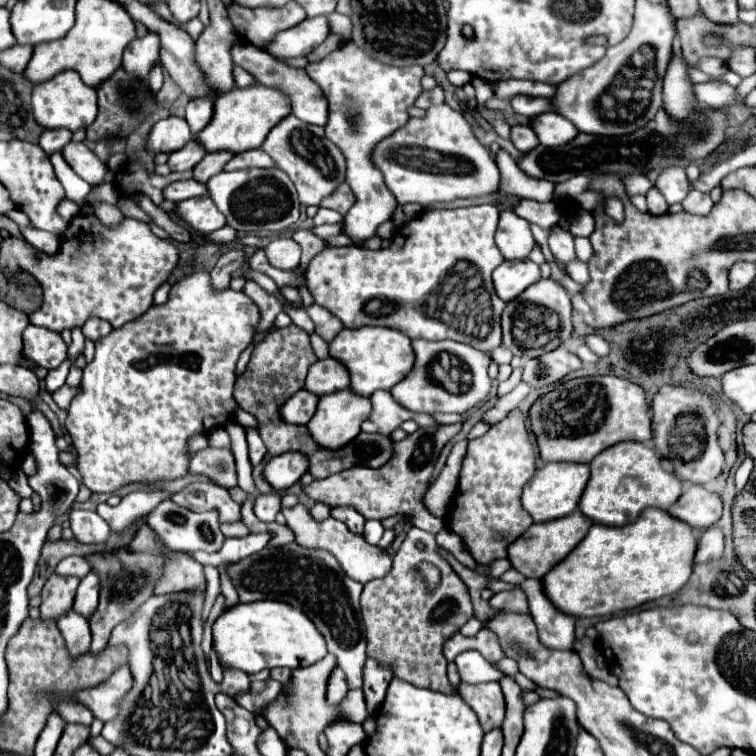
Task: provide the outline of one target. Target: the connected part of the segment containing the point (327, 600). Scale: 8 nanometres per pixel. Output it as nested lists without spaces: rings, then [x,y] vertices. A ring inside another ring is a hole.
[[[293,541],[281,547],[265,547],[255,555],[231,563],[227,567],[227,575],[233,581],[241,603],[275,599],[299,607],[319,627],[327,641],[327,649],[337,657],[337,663],[347,677],[349,689],[361,689],[363,665],[367,659],[365,623],[359,609],[359,595],[363,585],[347,577],[331,553],[323,549],[305,549]]]

